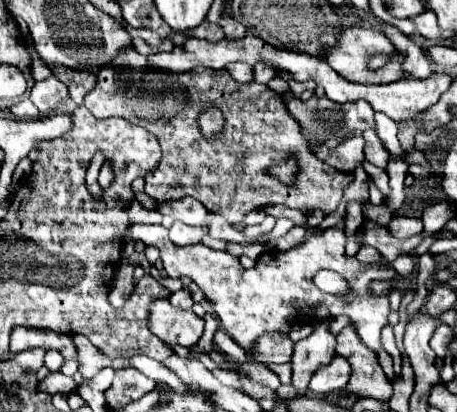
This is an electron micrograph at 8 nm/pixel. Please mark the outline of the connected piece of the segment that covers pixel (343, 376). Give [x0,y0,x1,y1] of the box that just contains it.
[308,356,350,394]

